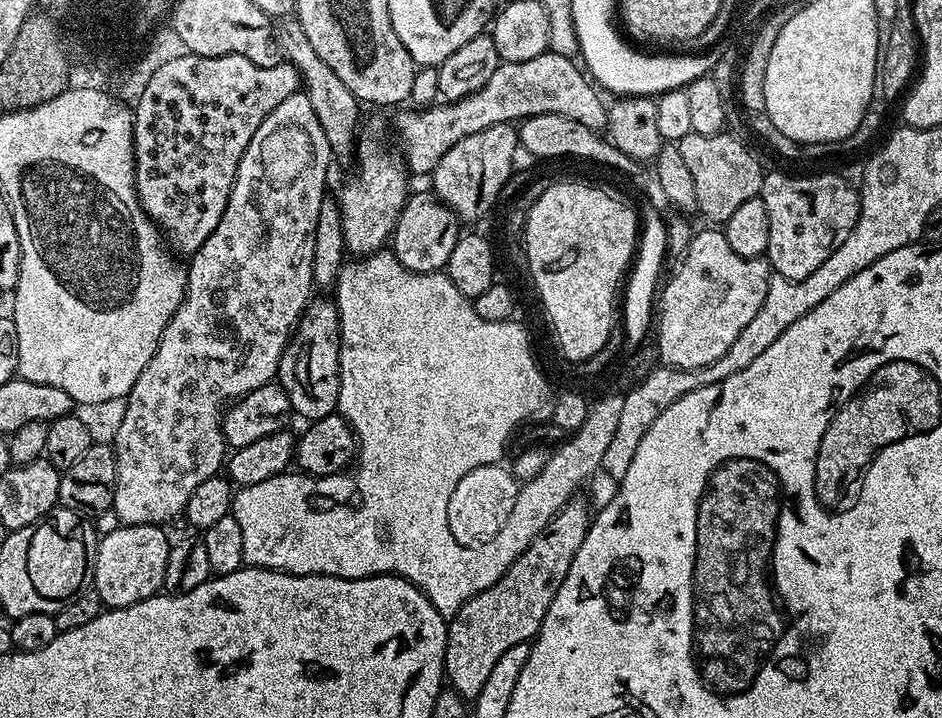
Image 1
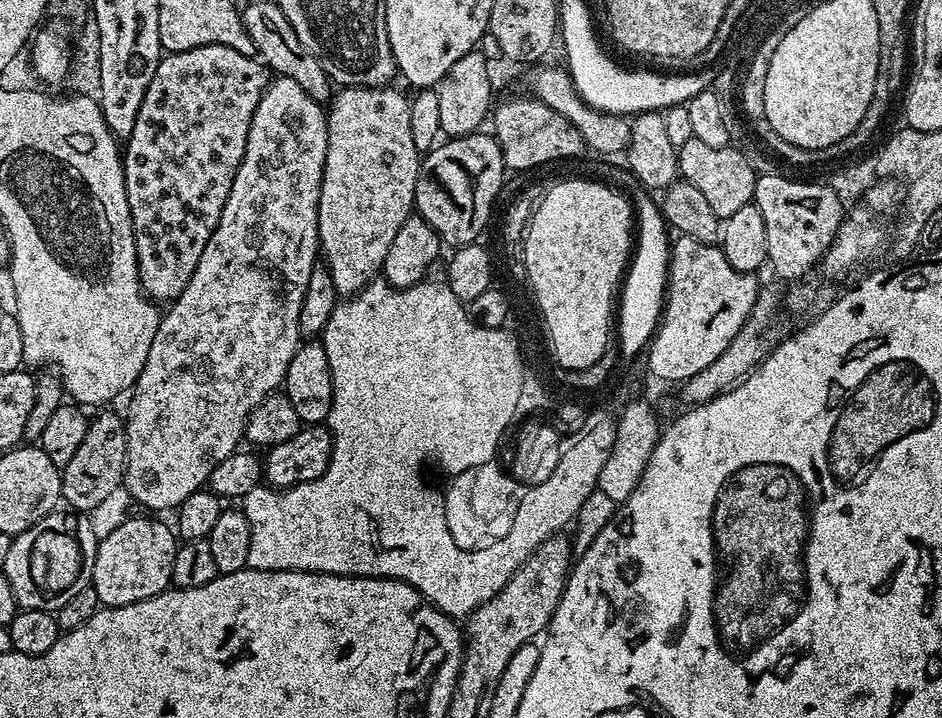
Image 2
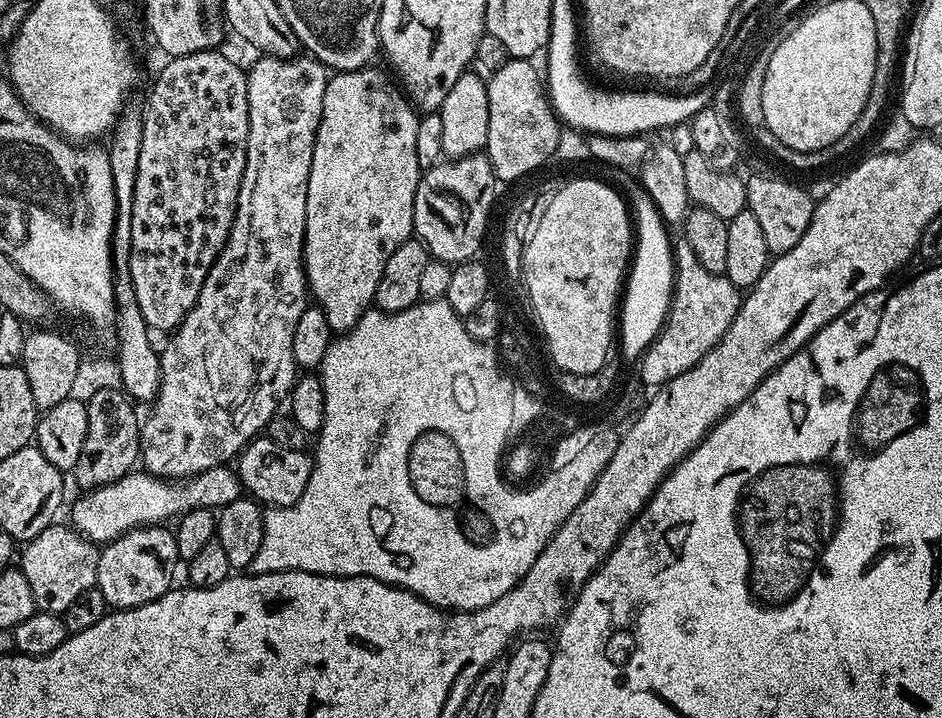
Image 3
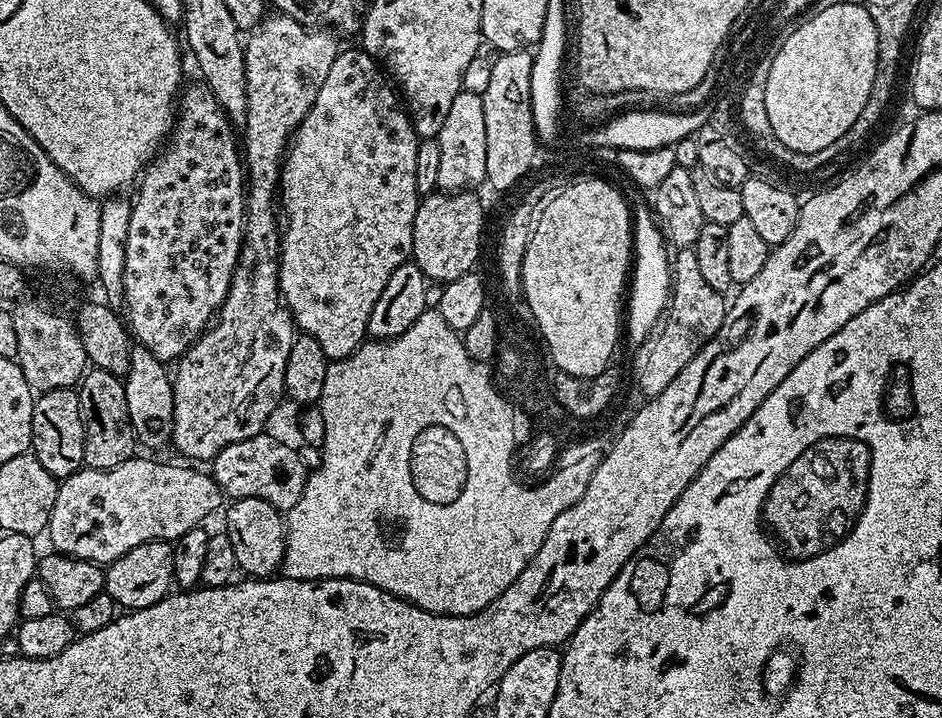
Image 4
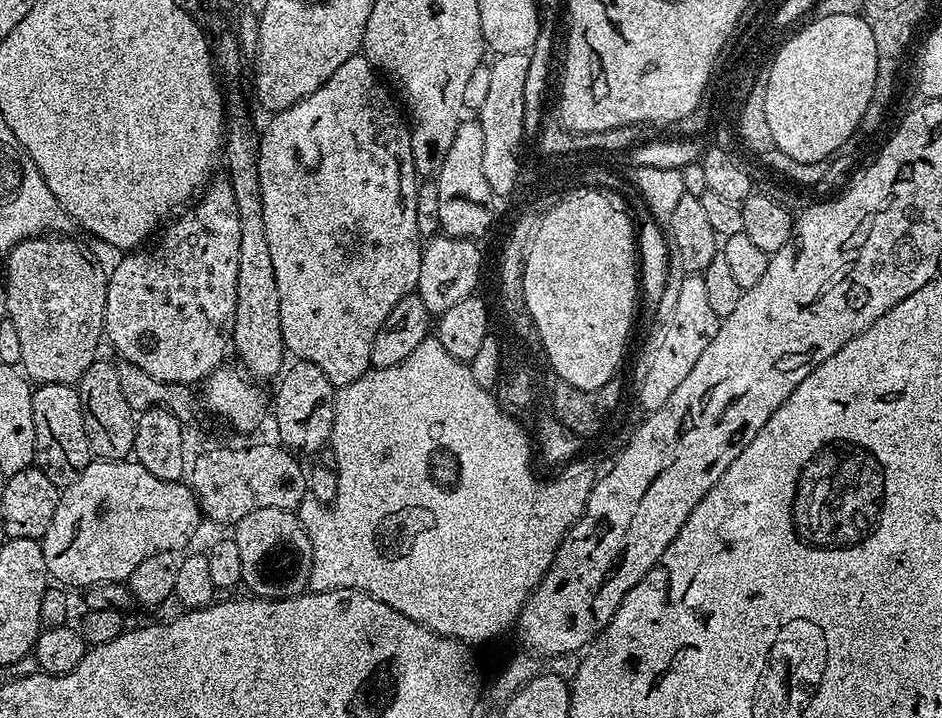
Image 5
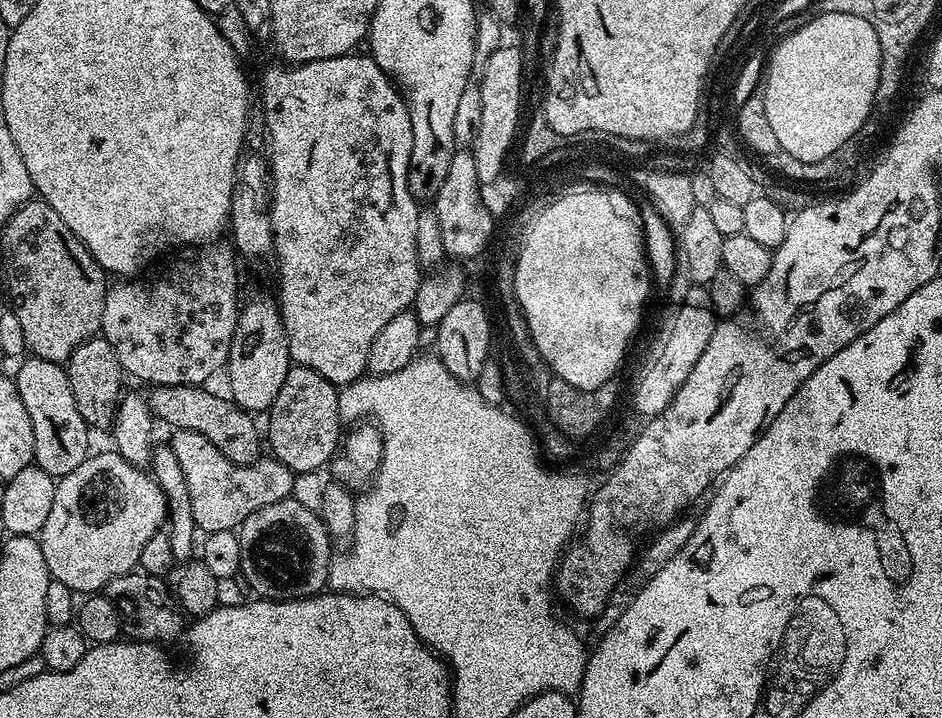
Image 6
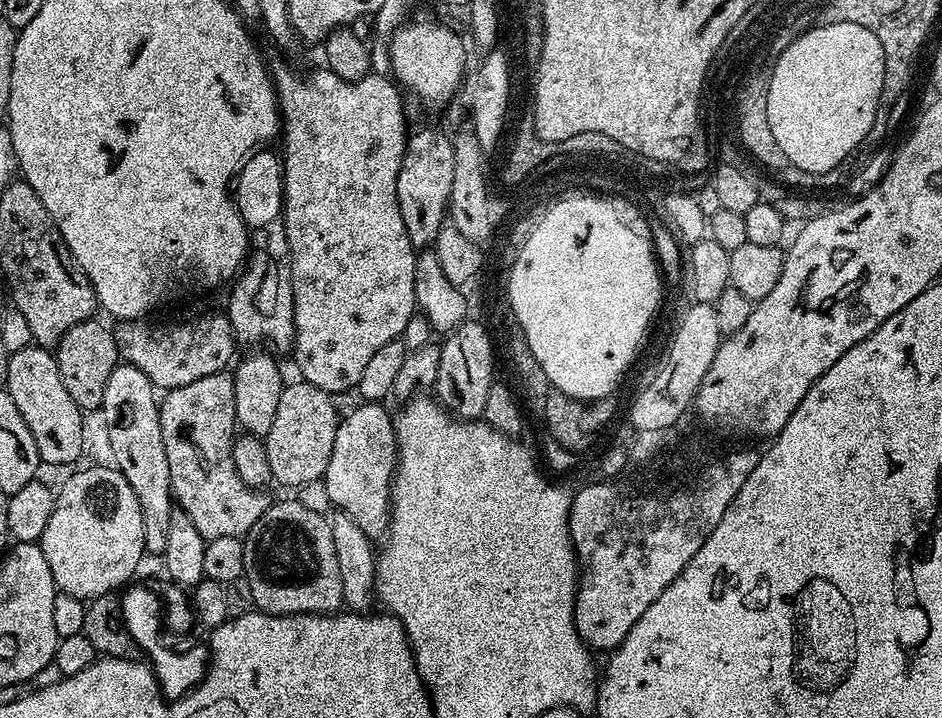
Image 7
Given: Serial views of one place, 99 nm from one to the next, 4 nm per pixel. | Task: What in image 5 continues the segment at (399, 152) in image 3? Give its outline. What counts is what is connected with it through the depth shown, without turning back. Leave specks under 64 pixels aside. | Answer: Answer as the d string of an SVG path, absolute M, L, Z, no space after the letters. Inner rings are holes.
M353 54L348 57L346 62L342 62L340 66L332 74L330 74L324 83L319 84L309 96L303 96L300 100L295 100L288 108L281 108L275 113L276 116L268 124L268 129L259 133L259 152L257 154L258 178L261 182L261 198L262 198L262 215L265 218L265 234L267 245L270 246L270 257L274 264L274 279L278 288L278 310L281 316L281 338L284 339L284 347L293 357L309 359L315 365L320 367L332 381L333 385L343 386L351 380L367 372L372 364L372 343L374 342L374 334L381 322L386 318L386 314L398 303L401 297L412 294L417 291L416 283L419 276L420 253L422 249L422 237L420 227L416 221L416 186L418 183L418 173L414 162L412 161L412 147L410 146L410 124L406 119L405 113L392 101L392 96L386 89L380 85L381 77L378 75L377 69L368 63L368 57L363 54Z

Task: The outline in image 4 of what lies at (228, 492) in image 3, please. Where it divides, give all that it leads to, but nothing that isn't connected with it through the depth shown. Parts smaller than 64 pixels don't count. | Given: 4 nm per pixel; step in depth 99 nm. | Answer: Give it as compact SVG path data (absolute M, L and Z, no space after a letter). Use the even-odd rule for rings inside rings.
M133 456L122 466L108 471L83 468L65 477L57 487L55 506L48 527L48 535L50 534L55 547L53 549L61 555L107 566L134 546L152 540L174 542L182 534L186 534L187 530L199 527L212 512L223 509L224 493L211 473L200 472L194 466L182 466Z

